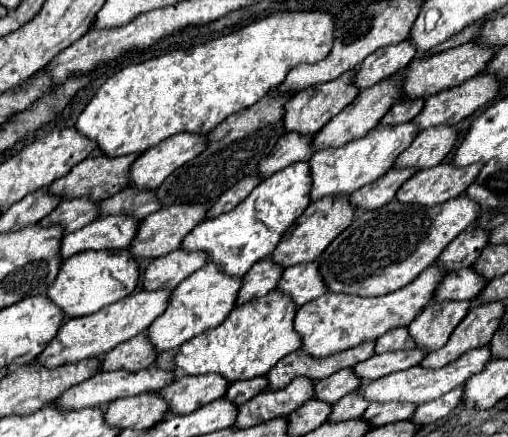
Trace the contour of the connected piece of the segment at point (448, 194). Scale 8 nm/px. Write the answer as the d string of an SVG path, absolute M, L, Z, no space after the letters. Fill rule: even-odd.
M439 163L431 169L421 169L397 191L397 199L401 203L419 203L427 207L445 203L465 193L473 179L477 179L479 171L481 163L473 163L469 167L453 167L453 163Z

